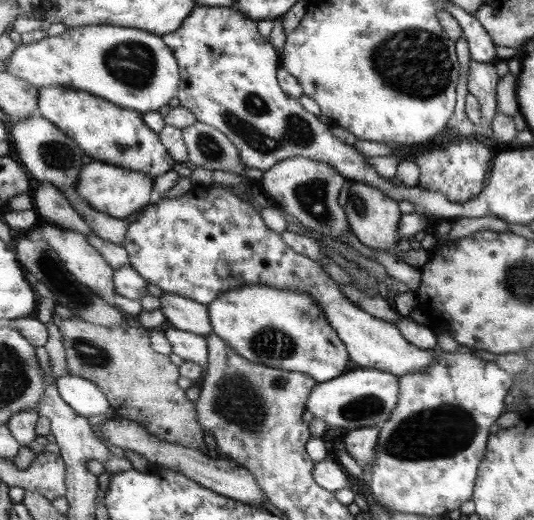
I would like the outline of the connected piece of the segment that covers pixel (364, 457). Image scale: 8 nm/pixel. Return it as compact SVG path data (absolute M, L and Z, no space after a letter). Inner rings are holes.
M383 424L362 426L346 432L345 451L349 453L361 468L365 469L375 460L375 445Z

